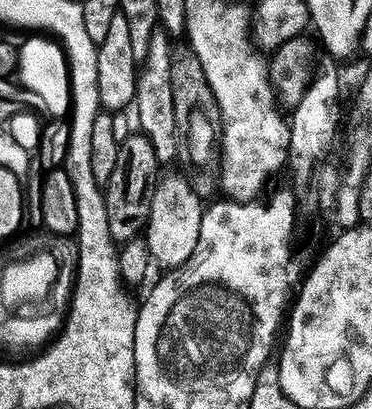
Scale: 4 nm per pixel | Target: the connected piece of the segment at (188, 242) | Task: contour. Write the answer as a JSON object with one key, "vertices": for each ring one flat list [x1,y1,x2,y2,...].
{"vertices":[[186,178,164,180,155,188,151,212,145,228,146,249,150,258,163,269,180,267,197,249,197,237,201,233,201,217,205,210,204,200,192,189]]}

